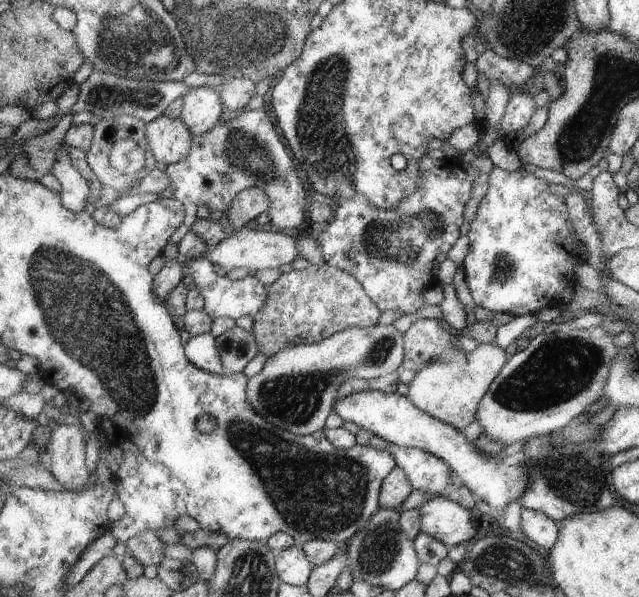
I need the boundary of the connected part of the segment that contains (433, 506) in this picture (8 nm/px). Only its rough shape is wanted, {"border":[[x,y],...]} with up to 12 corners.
{"border":[[448,497],[421,506],[421,531],[453,549],[479,515]]}

